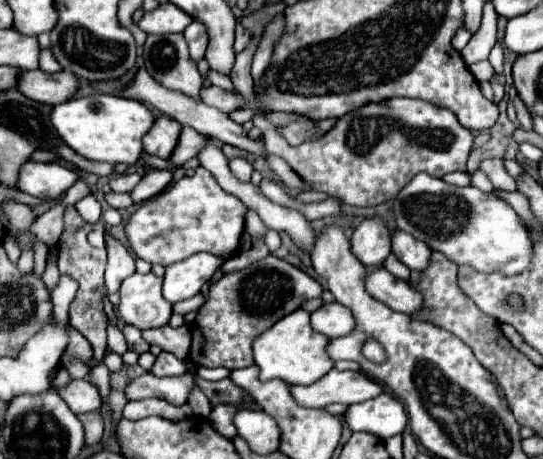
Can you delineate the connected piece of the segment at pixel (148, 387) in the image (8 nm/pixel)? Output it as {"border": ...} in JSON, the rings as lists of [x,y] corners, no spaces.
{"border":[[[151,372],[131,380],[125,386],[125,398],[127,400],[143,400],[143,398],[163,398],[169,404],[185,404],[187,394],[191,392],[195,380],[193,374],[185,372],[177,378],[159,378]]]}

